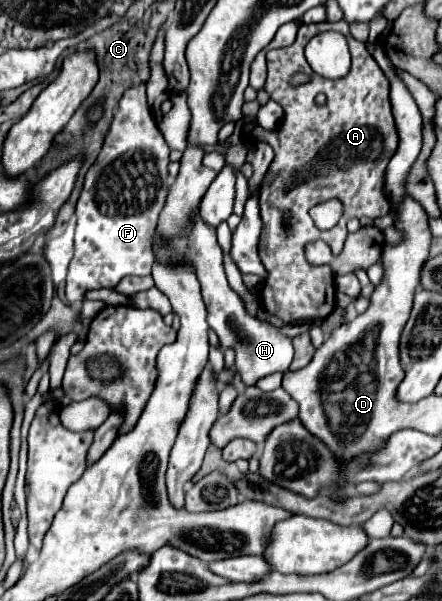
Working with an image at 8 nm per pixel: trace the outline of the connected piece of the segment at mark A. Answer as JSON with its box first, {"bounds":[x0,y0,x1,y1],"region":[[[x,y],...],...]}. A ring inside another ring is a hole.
{"bounds":[246,21,398,323],"region":[[[338,21],[338,23],[312,23],[312,25],[302,25],[298,31],[298,37],[294,41],[294,45],[290,47],[282,47],[282,49],[274,49],[268,53],[268,81],[264,87],[270,95],[270,99],[274,99],[276,103],[282,105],[284,109],[284,117],[282,123],[274,129],[274,131],[266,131],[260,125],[256,125],[246,139],[250,143],[258,143],[264,141],[274,149],[274,161],[266,173],[266,177],[262,179],[260,185],[260,217],[262,217],[262,235],[260,235],[260,243],[258,243],[258,251],[260,251],[260,259],[262,265],[268,271],[268,279],[262,285],[262,303],[264,309],[276,317],[280,317],[284,323],[296,323],[296,321],[306,321],[306,319],[326,319],[334,307],[336,307],[336,287],[334,287],[334,279],[332,279],[332,267],[330,265],[310,265],[304,259],[304,245],[316,239],[322,239],[330,245],[334,255],[340,255],[342,245],[346,241],[346,221],[352,217],[384,217],[388,213],[388,197],[384,193],[384,181],[386,181],[386,167],[390,157],[396,153],[396,145],[398,145],[398,135],[396,135],[396,127],[394,127],[394,117],[392,117],[392,109],[390,109],[390,99],[388,99],[388,79],[386,75],[380,71],[380,67],[376,65],[376,61],[372,59],[372,55],[368,53],[368,49],[364,47],[364,43],[356,41],[354,37],[350,37],[348,31],[348,23],[346,21]],[[322,31],[338,31],[346,37],[348,47],[350,47],[350,55],[352,55],[352,67],[348,71],[346,77],[340,79],[326,79],[320,77],[318,73],[312,71],[312,67],[308,65],[308,61],[304,59],[304,47],[306,43],[322,33]],[[292,73],[308,73],[312,77],[310,83],[306,85],[298,85],[298,87],[290,87],[288,79],[292,77]],[[324,93],[326,95],[326,103],[324,105],[316,105],[316,95]],[[330,199],[338,199],[344,205],[344,213],[340,217],[340,221],[328,229],[328,231],[320,231],[312,219],[308,219],[308,211],[324,201]],[[284,211],[288,211],[292,215],[288,227],[284,225]]]}

